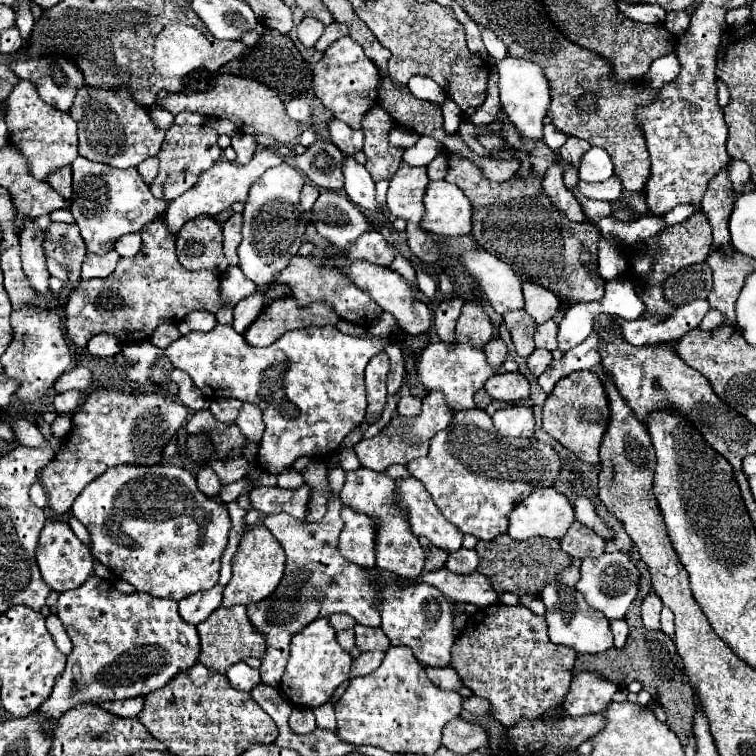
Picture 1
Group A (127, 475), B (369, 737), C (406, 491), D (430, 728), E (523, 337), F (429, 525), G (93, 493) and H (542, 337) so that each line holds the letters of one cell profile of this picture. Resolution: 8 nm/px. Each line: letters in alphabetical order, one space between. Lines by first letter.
A G
B D
C F
E
H

